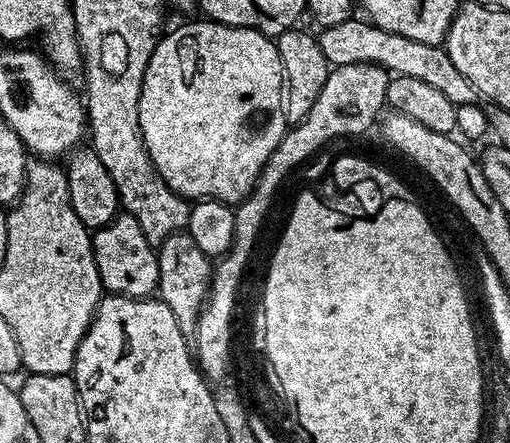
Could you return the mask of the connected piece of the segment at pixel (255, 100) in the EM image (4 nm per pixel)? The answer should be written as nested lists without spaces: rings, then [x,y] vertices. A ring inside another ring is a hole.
[[[200,21],[201,23],[185,23],[173,32],[162,34],[157,41],[155,53],[151,53],[151,61],[147,65],[147,73],[143,77],[143,89],[139,93],[139,129],[143,133],[143,141],[147,145],[147,153],[155,165],[157,172],[167,181],[169,188],[184,199],[204,201],[215,199],[219,203],[236,205],[246,199],[253,191],[263,165],[267,165],[267,157],[275,153],[279,141],[285,136],[287,124],[281,108],[283,98],[283,76],[281,62],[277,52],[277,44],[270,36],[250,27],[228,27],[222,23]]]

